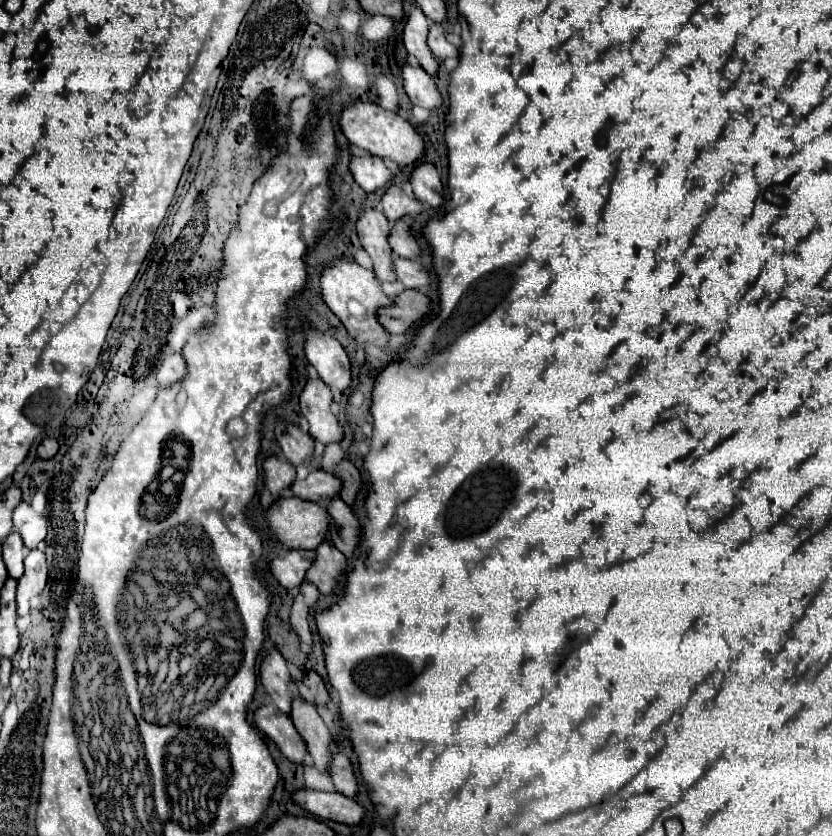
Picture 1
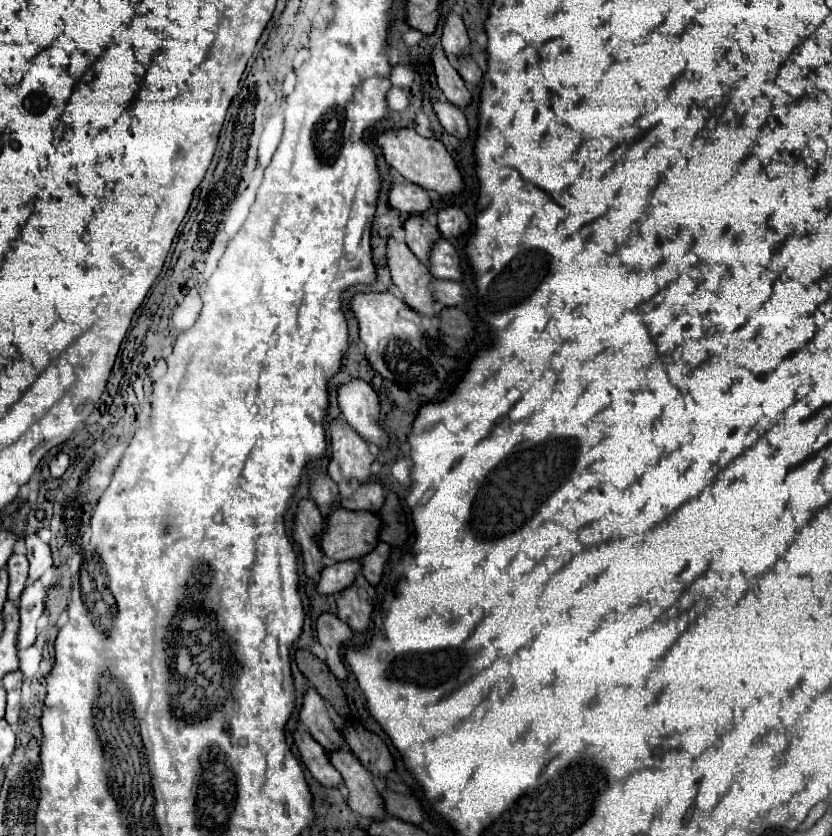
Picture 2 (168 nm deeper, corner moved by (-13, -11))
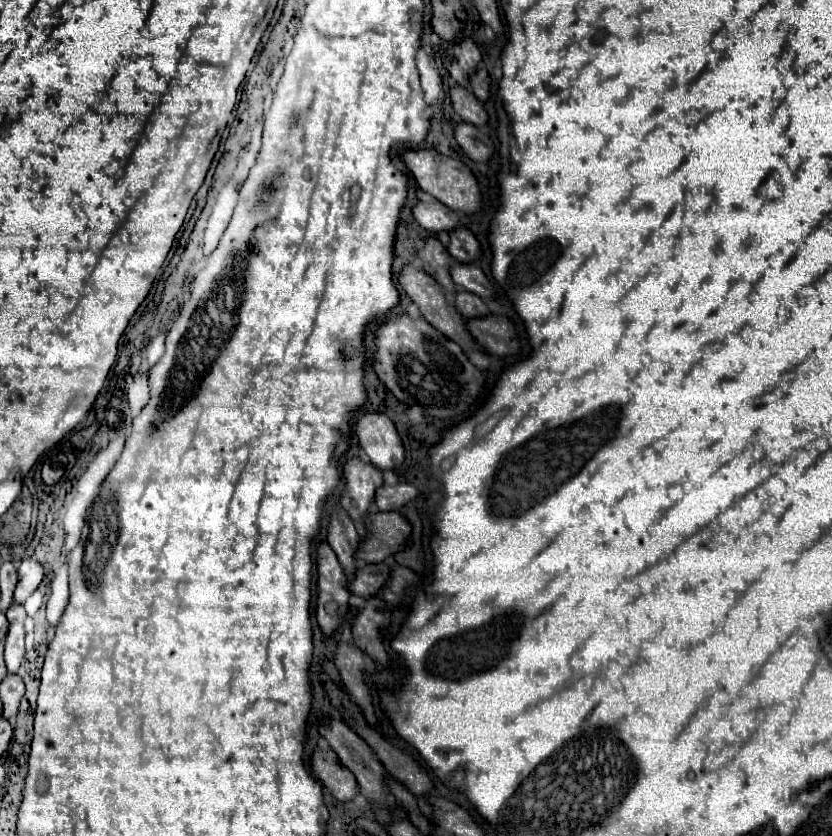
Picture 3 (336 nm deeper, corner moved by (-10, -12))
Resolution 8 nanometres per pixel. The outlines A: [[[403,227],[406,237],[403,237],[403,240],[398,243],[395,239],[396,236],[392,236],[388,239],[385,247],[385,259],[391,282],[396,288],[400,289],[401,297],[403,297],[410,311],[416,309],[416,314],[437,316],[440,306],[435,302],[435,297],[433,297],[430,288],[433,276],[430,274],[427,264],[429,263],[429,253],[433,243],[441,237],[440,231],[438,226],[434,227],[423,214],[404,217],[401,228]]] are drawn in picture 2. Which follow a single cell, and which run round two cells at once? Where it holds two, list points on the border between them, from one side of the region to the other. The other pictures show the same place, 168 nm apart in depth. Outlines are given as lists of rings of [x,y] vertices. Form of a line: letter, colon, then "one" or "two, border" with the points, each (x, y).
A: two, border (403, 240), (409, 250), (426, 265)

